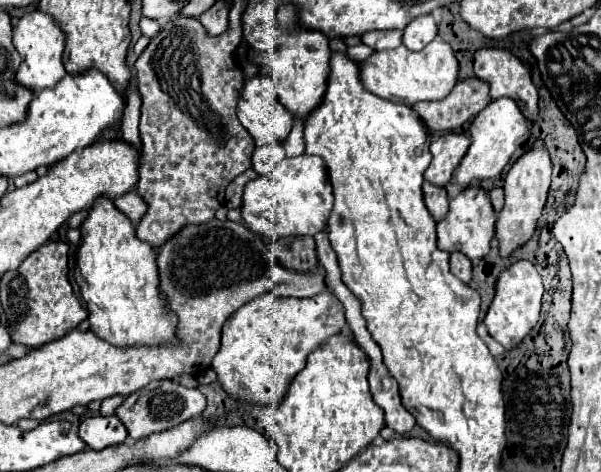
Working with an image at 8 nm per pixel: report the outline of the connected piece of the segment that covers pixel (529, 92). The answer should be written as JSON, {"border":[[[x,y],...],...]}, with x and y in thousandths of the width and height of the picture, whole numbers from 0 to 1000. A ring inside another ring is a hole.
{"border":[[[807,100],[800,108],[790,112],[790,159],[800,167],[800,172],[810,172],[814,176],[814,201],[817,210],[834,210],[834,206],[847,206],[854,210],[864,231],[870,235],[874,252],[877,256],[890,256],[894,252],[894,189],[884,172],[884,159],[880,150],[870,142],[870,133],[844,104],[820,104],[820,100]]]}

